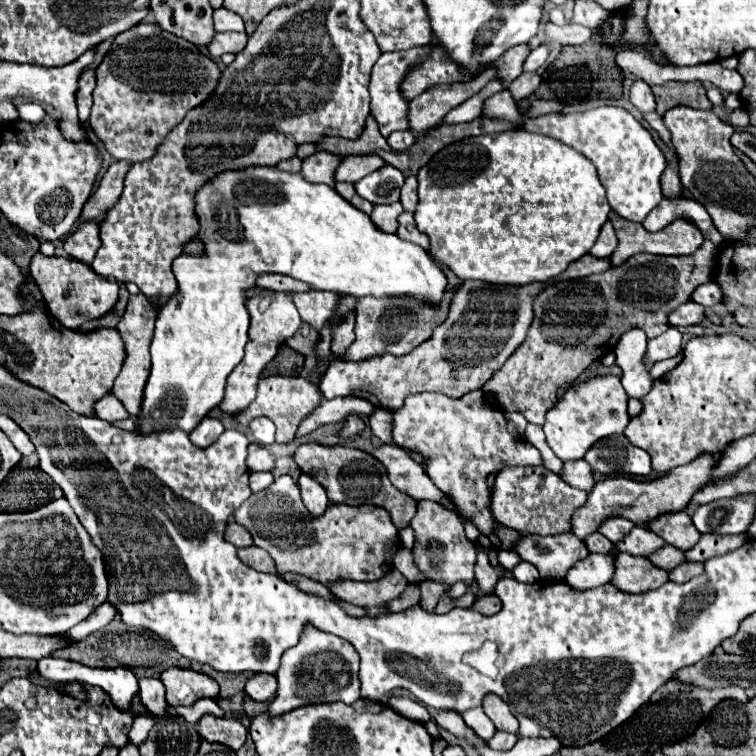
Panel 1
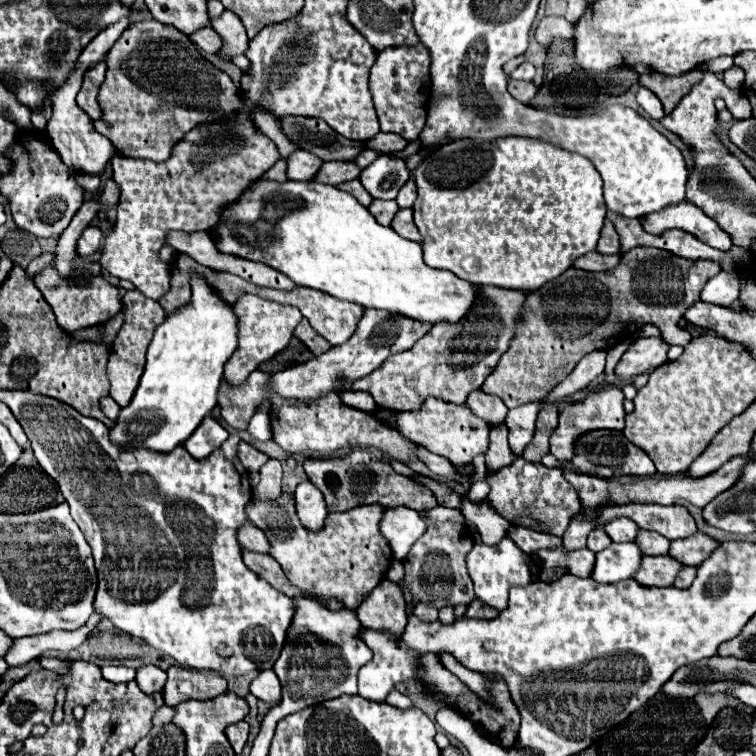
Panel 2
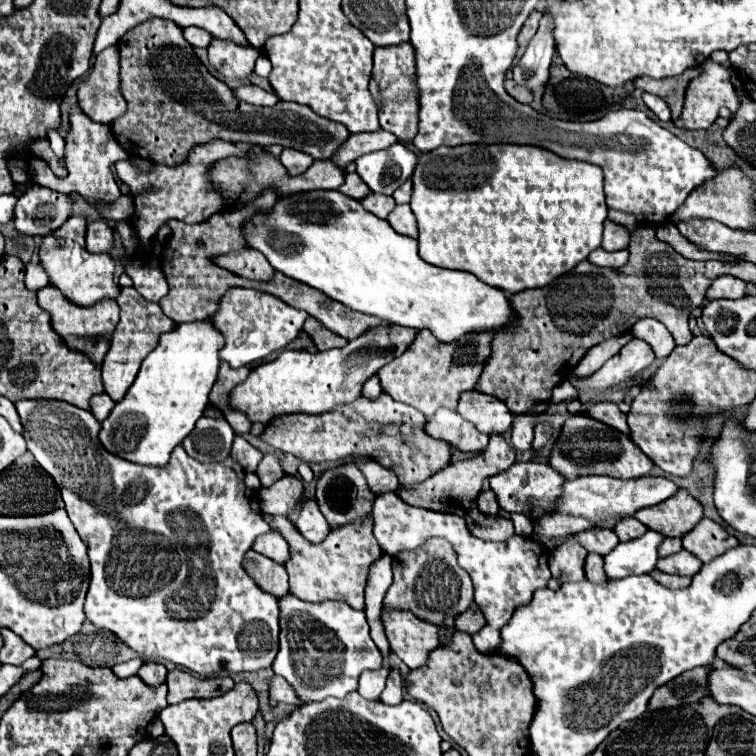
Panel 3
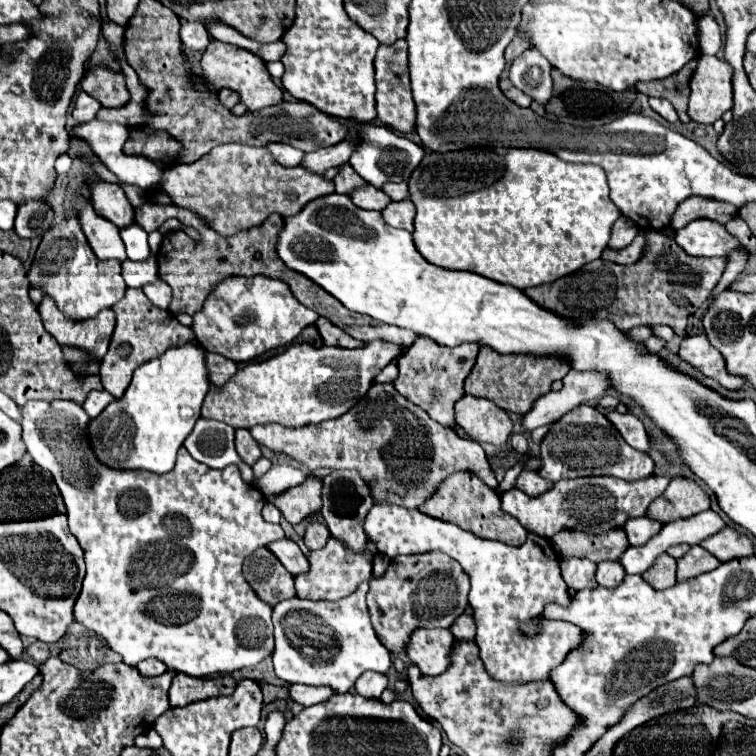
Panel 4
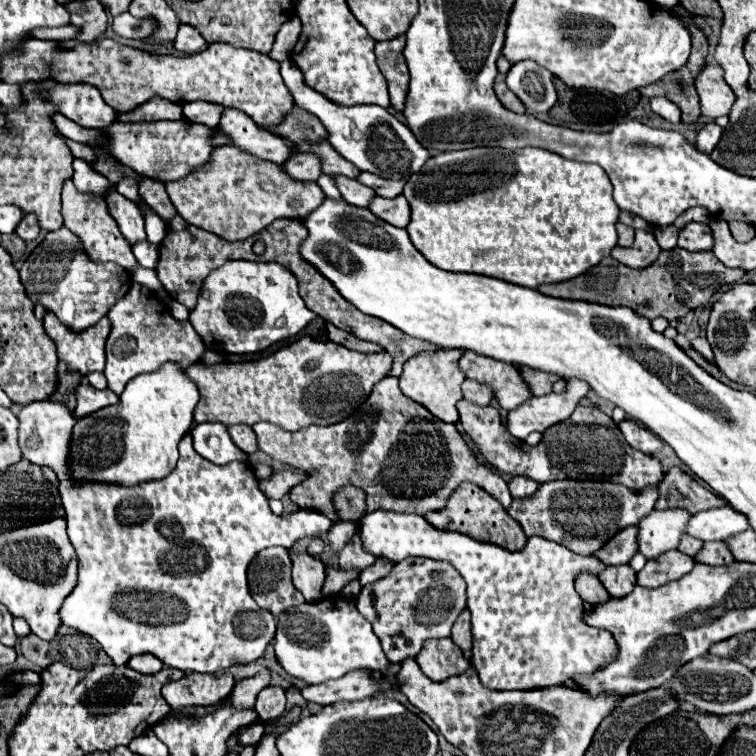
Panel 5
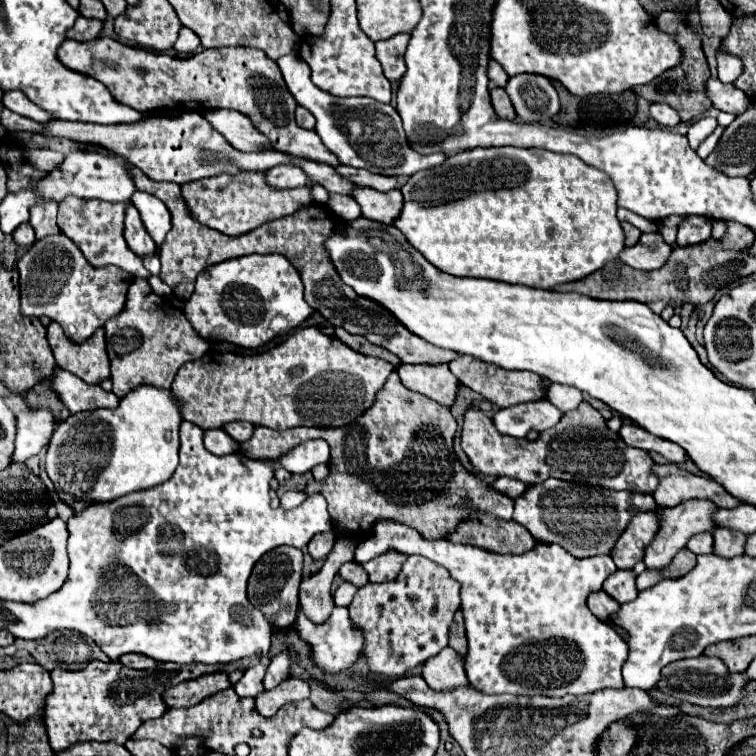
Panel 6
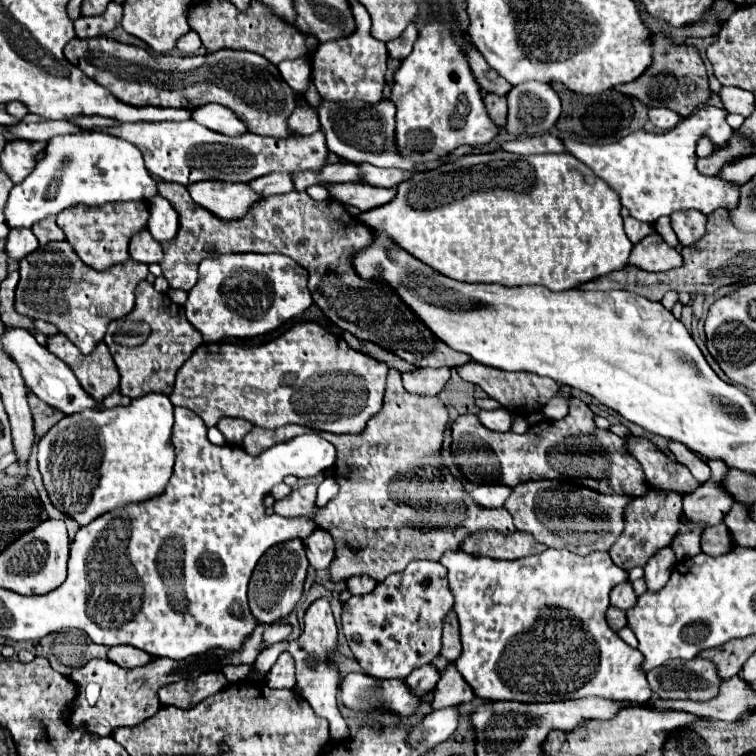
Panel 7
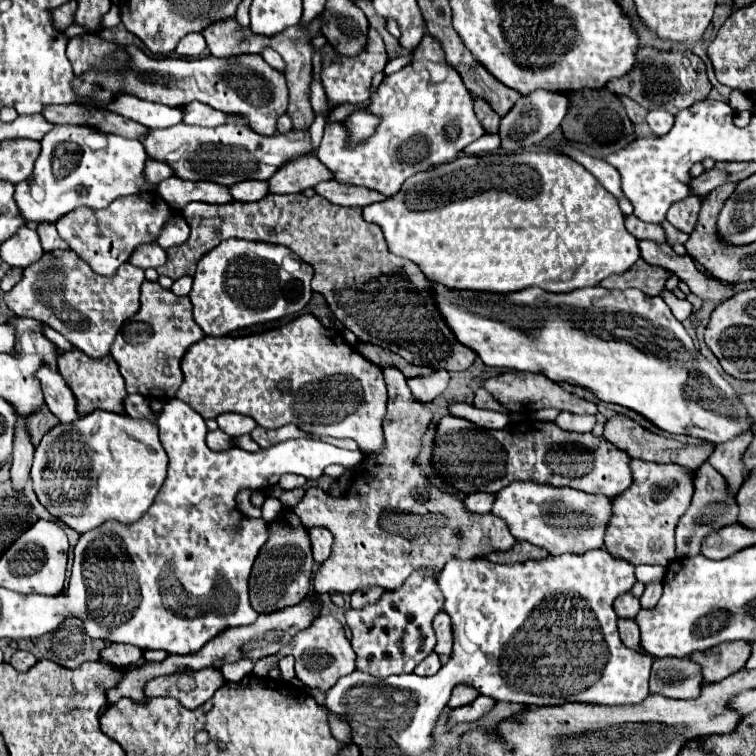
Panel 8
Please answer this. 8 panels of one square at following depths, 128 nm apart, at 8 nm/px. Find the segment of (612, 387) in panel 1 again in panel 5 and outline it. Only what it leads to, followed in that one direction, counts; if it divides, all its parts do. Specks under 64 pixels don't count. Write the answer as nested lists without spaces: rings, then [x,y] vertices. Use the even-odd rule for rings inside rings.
[[[622,420],[618,424],[618,428],[622,430],[626,442],[644,454],[652,454],[662,448],[662,442],[650,430],[646,430],[642,424],[638,424],[634,420]]]

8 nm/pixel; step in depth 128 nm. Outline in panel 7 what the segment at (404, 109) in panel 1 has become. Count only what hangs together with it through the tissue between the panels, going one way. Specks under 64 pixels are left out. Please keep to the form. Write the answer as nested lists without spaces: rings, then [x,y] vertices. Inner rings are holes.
[[[410,24],[398,38],[394,38],[392,42],[386,42],[388,56],[396,58],[396,60],[404,60],[412,52],[412,44],[414,44],[416,38],[418,38],[416,24]]]

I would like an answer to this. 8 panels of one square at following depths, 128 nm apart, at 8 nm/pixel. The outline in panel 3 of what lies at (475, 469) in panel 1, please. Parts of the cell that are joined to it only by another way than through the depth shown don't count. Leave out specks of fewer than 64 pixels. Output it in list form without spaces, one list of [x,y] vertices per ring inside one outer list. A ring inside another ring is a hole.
[[[438,408],[434,416],[426,418],[424,432],[428,432],[428,436],[436,440],[444,440],[452,450],[458,450],[462,454],[484,450],[488,444],[486,434],[478,432],[474,424],[464,420],[456,410],[448,408]]]

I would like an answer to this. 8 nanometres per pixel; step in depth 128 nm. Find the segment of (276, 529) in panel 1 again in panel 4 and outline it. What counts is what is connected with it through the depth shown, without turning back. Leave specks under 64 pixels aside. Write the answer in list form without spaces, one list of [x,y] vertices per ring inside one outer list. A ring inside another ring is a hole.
[[[330,538],[324,548],[310,550],[306,560],[310,564],[308,572],[294,578],[294,588],[298,598],[306,600],[340,600],[360,586],[360,582],[372,578],[372,556],[376,554],[376,546],[368,540],[368,548],[364,552],[352,552],[340,544],[340,540]]]

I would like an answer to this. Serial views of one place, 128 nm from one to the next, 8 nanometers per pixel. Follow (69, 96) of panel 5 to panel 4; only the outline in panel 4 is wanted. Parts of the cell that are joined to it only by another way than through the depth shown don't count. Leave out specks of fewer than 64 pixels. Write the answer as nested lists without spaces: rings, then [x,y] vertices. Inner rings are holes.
[[[80,92],[76,104],[74,104],[74,110],[72,110],[72,116],[78,120],[78,122],[90,122],[90,120],[96,120],[96,114],[100,110],[100,102],[94,100],[92,96],[88,96],[86,92]]]

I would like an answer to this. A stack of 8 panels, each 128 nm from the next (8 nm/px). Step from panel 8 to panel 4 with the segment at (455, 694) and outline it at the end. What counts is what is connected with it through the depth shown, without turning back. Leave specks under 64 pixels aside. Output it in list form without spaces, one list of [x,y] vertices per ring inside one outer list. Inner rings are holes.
[[[418,628],[412,632],[412,640],[408,640],[408,660],[420,668],[420,672],[436,676],[442,674],[450,666],[454,636],[450,628],[426,630]]]

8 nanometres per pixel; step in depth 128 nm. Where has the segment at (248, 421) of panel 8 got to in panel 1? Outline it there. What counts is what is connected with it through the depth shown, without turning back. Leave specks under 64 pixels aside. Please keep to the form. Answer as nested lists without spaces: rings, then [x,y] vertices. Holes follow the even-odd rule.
[[[250,444],[248,448],[248,468],[252,472],[264,472],[264,470],[272,470],[274,468],[274,454],[260,444]]]

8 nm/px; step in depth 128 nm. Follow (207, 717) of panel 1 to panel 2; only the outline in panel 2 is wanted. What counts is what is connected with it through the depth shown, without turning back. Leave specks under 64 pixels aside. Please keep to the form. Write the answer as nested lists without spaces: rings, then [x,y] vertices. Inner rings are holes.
[[[242,720],[242,722],[236,722],[236,724],[228,726],[224,732],[226,732],[228,742],[234,748],[234,752],[240,754],[242,748],[246,746],[246,740],[248,740],[248,724]]]

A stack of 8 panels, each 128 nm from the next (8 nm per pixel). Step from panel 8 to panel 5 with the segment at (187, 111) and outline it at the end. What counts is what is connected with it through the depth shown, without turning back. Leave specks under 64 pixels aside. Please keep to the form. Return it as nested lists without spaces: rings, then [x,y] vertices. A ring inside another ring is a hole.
[[[226,108],[220,120],[220,128],[230,134],[232,144],[262,160],[284,164],[284,160],[292,156],[292,144],[284,144],[284,138],[252,124],[252,118],[244,116],[240,110]]]

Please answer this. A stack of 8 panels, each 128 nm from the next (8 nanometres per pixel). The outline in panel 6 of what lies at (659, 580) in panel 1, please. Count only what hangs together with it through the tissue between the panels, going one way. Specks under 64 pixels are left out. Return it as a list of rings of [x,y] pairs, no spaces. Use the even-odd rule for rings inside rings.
[[[716,528],[712,530],[714,536],[714,554],[722,558],[734,558],[744,554],[744,542],[746,534],[742,532],[732,532],[728,528]]]

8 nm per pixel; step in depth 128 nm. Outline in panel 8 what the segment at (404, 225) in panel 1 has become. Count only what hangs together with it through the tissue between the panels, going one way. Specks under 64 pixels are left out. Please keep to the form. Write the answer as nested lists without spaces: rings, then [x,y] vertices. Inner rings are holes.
[[[336,180],[322,182],[314,190],[316,190],[316,194],[324,196],[332,204],[340,204],[340,206],[360,206],[360,208],[364,208],[368,204],[386,200],[386,196],[380,196],[380,192],[372,192],[370,188],[360,188],[360,186],[352,186],[352,184],[340,184]]]

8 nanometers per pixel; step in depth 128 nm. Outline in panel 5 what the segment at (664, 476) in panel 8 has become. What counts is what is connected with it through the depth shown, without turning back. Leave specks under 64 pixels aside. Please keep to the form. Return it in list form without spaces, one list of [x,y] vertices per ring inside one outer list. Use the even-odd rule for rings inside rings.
[[[630,526],[626,530],[620,530],[616,536],[612,536],[612,540],[608,540],[608,544],[604,544],[604,548],[600,548],[600,552],[596,552],[594,556],[598,560],[602,560],[606,566],[620,566],[620,564],[628,564],[628,560],[638,552],[638,542],[636,542],[636,526]]]

